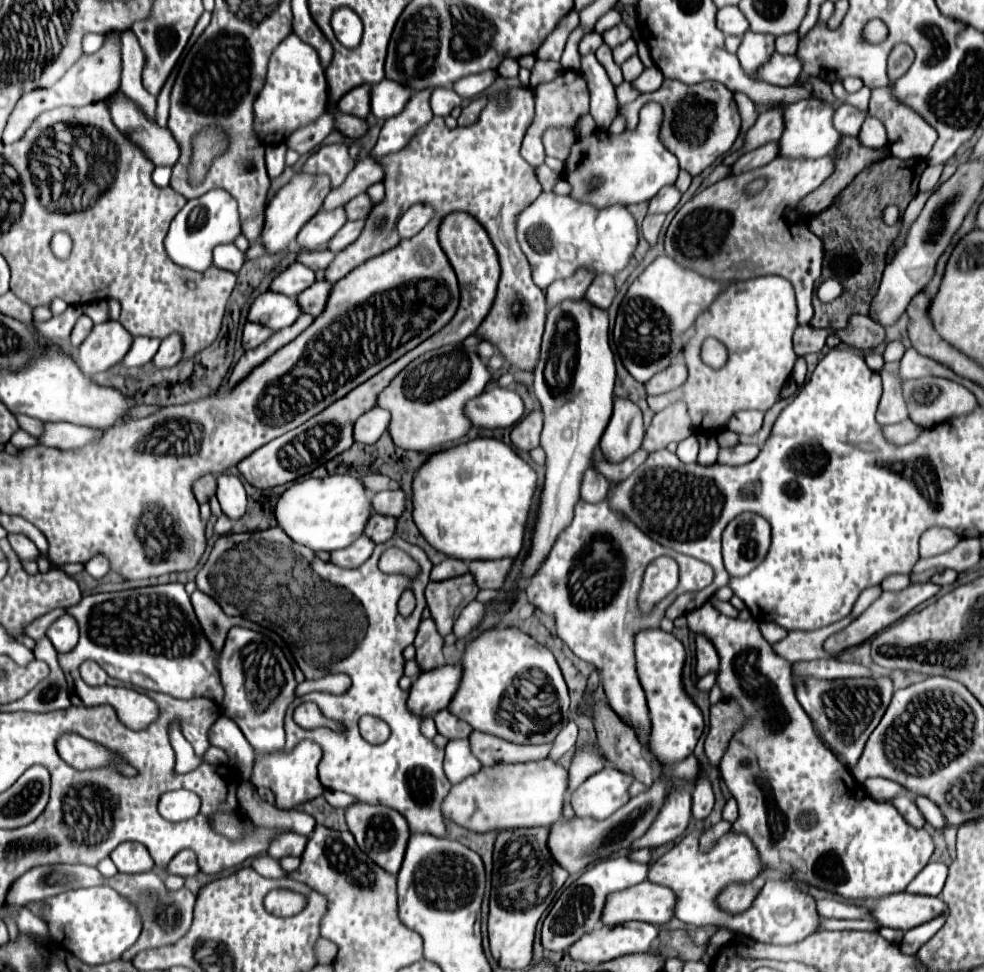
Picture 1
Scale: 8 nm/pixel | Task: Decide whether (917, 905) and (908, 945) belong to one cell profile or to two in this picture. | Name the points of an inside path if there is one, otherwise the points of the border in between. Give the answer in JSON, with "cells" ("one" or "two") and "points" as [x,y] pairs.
{"cells":"two","points":[[904,932],[909,931],[909,929],[914,929],[915,927],[922,925],[923,923],[932,921],[932,918],[941,916],[942,914],[947,915]]}

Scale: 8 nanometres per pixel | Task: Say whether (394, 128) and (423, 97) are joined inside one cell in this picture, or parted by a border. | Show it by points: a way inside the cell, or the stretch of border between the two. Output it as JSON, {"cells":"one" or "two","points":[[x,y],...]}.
{"cells":"one","points":[[409,112]]}

